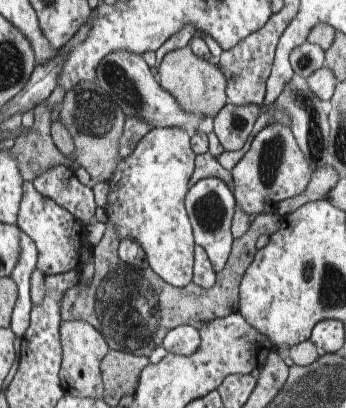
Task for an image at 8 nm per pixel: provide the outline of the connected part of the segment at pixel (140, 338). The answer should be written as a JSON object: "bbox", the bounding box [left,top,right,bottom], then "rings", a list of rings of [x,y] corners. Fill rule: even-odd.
{"bbox":[61,210,280,357],"rings":[[[277,210],[271,213],[259,214],[243,237],[235,238],[234,248],[231,249],[230,259],[226,267],[216,273],[215,285],[207,289],[201,289],[194,281],[187,287],[176,288],[167,281],[161,279],[150,267],[141,271],[127,261],[119,257],[118,247],[121,242],[119,233],[113,225],[108,225],[101,241],[94,247],[95,273],[91,282],[78,282],[75,287],[66,291],[65,299],[61,301],[64,320],[83,320],[90,323],[107,341],[110,350],[127,351],[142,357],[151,357],[153,350],[162,345],[167,333],[178,326],[190,325],[195,329],[201,329],[207,325],[207,321],[215,321],[233,312],[238,311],[239,299],[241,297],[241,281],[257,255],[255,241],[265,233],[269,236],[275,233],[280,226],[280,215]]]}

